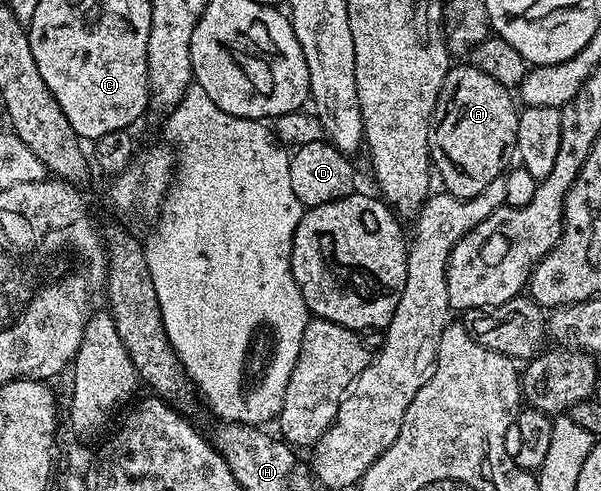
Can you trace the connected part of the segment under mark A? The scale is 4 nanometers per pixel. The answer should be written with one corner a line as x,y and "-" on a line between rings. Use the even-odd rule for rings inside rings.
469,62
455,63
444,78
434,107
434,117
430,119
430,159
437,179
438,176
442,179
441,187
456,198
467,200
480,194
480,190
484,190
488,182
492,182
507,171
511,163
510,156
512,160
518,147
516,130
520,111
516,100
514,105
514,100
510,96
513,96
511,89
496,82
496,78
484,74
484,70
476,70

